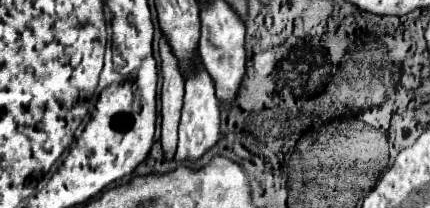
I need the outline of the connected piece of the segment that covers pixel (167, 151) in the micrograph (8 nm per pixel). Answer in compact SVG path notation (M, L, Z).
M166 39L160 41L160 57L162 57L162 149L164 161L170 161L176 153L178 143L178 121L184 97L184 79L180 69L176 67L176 57L168 47Z

